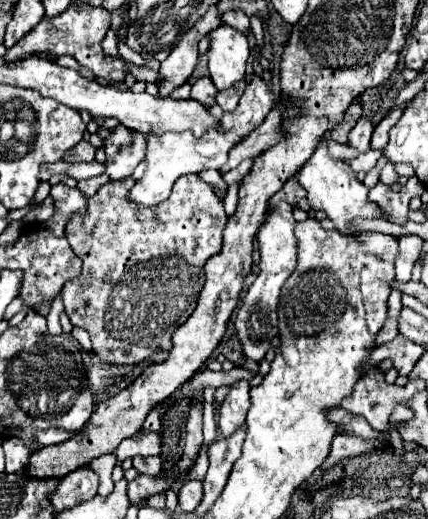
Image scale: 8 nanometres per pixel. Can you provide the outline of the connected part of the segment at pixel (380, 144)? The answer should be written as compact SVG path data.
M409 101L393 107L393 109L389 111L389 115L375 127L373 137L371 137L371 149L385 149L385 145L387 145L387 141L389 141L389 129L399 121L399 117L401 117L401 113L405 111L407 105L409 105Z

